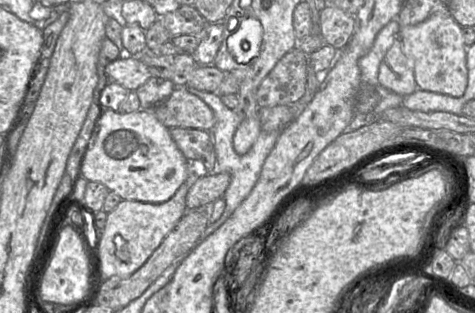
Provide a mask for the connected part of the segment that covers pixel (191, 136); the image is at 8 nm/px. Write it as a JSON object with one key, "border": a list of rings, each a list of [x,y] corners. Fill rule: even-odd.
{"border":[[[170,128],[170,135],[190,163],[199,163],[212,145],[210,131],[193,128]]]}

